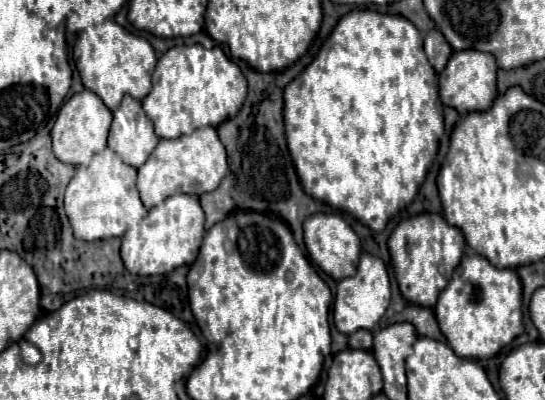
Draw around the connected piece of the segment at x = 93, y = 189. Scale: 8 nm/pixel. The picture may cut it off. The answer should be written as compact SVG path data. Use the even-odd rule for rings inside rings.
M109 147L97 153L87 167L77 167L77 173L65 191L65 213L73 235L83 241L113 239L123 237L131 225L139 223L147 215L147 209L139 199L135 179L137 169L125 165Z

